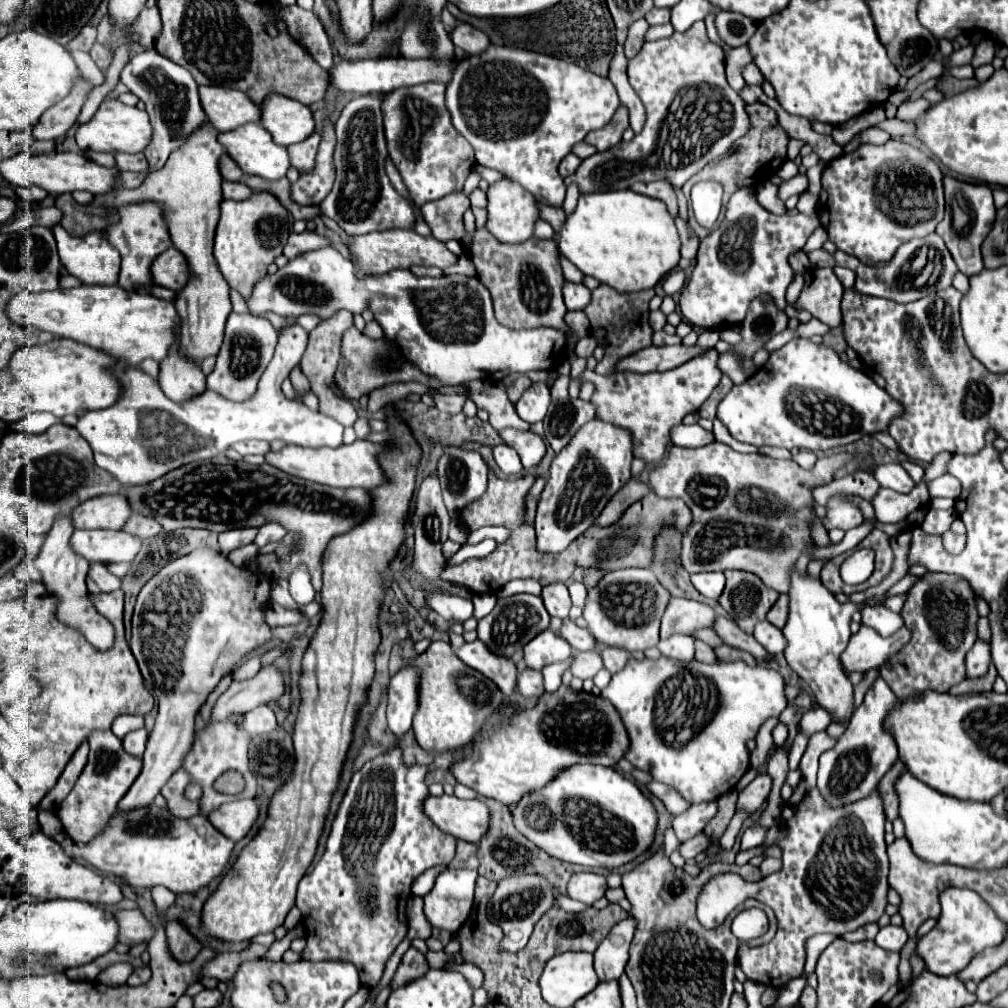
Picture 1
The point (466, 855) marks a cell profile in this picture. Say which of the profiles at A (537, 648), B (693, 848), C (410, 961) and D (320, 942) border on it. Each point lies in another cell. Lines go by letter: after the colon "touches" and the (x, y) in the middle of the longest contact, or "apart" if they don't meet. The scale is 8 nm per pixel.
A: apart
B: apart
C: apart
D: touches (455, 852)

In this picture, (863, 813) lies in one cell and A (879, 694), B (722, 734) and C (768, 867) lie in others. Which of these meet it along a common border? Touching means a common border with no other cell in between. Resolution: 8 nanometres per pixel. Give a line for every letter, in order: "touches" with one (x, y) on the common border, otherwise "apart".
A: touches (820, 790)
B: apart
C: touches (776, 871)

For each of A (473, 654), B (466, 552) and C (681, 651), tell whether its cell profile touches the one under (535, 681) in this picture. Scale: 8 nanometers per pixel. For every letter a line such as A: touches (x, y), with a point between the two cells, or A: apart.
A: touches (516, 679)
B: apart
C: apart

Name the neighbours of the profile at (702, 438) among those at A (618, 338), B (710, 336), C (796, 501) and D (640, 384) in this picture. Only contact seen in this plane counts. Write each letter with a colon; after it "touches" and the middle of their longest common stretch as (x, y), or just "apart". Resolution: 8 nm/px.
A: apart
B: apart
C: touches (691, 446)
D: touches (670, 430)

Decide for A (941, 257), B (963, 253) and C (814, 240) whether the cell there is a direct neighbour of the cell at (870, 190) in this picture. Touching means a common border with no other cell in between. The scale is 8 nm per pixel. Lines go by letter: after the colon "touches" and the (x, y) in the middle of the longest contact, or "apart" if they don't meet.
A: touches (860, 260)
B: touches (944, 201)
C: touches (826, 231)

